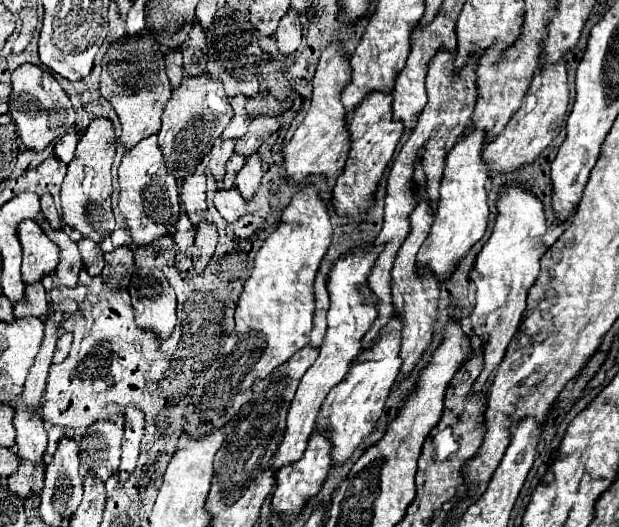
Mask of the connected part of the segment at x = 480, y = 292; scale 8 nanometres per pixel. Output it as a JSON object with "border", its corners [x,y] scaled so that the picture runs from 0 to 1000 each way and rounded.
{"border":[[[826,349],[826,353],[816,353],[809,361],[809,372],[806,372],[806,387],[803,387],[803,417],[800,417],[800,433],[796,433],[796,444],[793,452],[787,455],[787,463],[780,467],[780,474],[774,478],[771,493],[767,493],[767,512],[771,512],[771,528],[767,528],[767,558],[771,558],[771,577],[767,577],[767,588],[761,596],[761,615],[764,615],[764,630],[771,641],[777,641],[777,657],[780,657],[780,683],[784,683],[784,694],[780,694],[780,706],[774,710],[774,717],[767,721],[764,729],[764,744],[774,748],[780,740],[780,732],[787,729],[793,706],[809,691],[813,676],[816,676],[816,664],[826,649],[826,641],[832,638],[832,630],[838,626],[838,615],[842,615],[842,603],[845,603],[845,592],[848,592],[848,569],[851,569],[851,554],[858,546],[858,539],[864,535],[864,528],[871,524],[871,493],[874,486],[880,482],[880,467],[874,459],[877,444],[880,444],[880,406],[877,406],[877,387],[874,380],[851,364],[842,349]]]}

